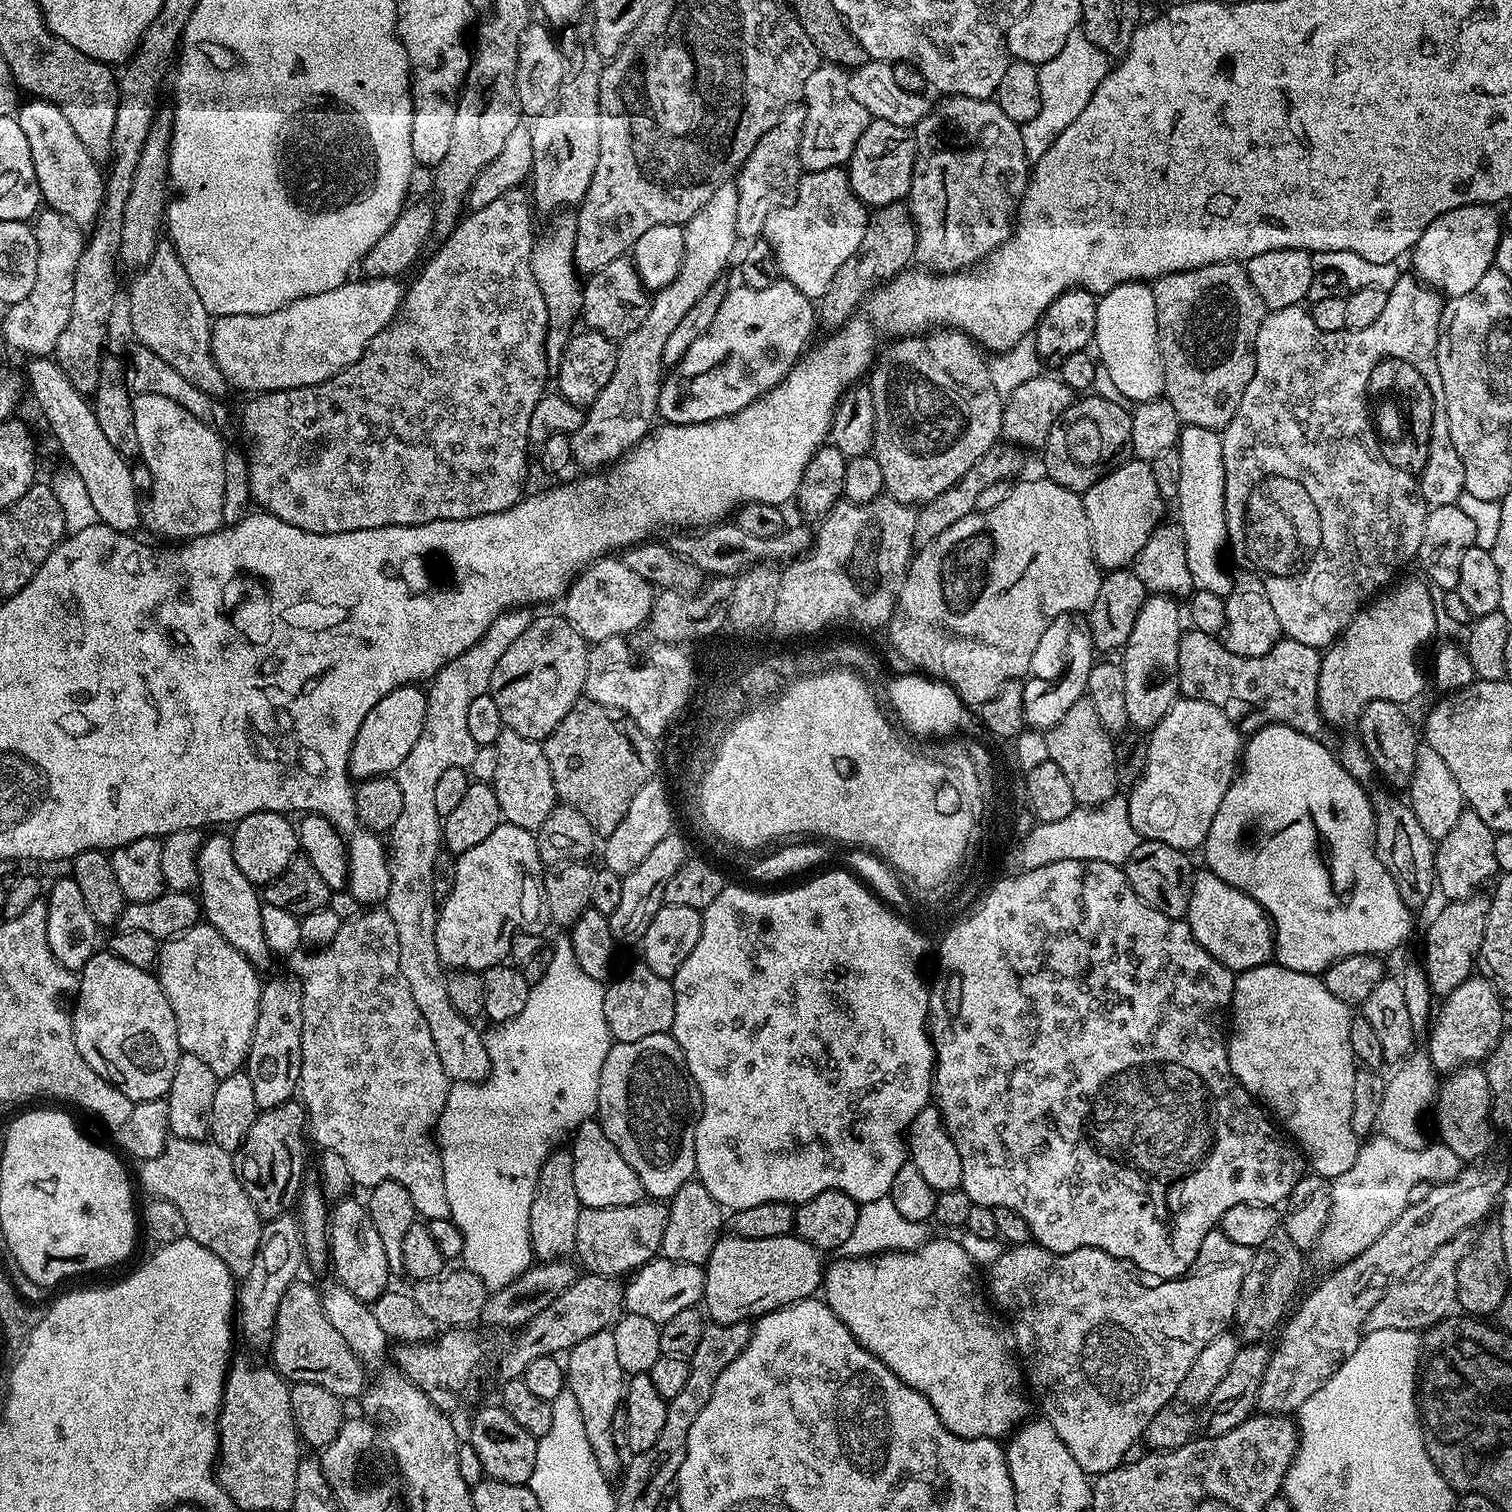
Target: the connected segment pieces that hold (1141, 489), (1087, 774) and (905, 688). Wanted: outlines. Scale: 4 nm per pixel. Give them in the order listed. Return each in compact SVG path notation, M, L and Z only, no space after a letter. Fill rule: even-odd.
M1129 458L1094 482L1083 493L1086 522L1090 522L1092 555L1104 570L1124 570L1135 561L1146 546L1146 538L1165 519L1166 501L1158 486L1154 486L1154 474L1147 460Z
M1087 698L1074 702L1074 706L1062 714L1060 721L1053 728L1047 729L1044 741L1048 759L1055 762L1062 774L1066 774L1077 805L1099 806L1111 796L1117 795L1114 736L1104 729L1098 714L1094 714L1094 706L1090 706Z
M909 673L887 683L886 698L910 731L922 736L920 738L946 738L954 733L967 734L978 728L977 717L968 713L971 712L969 705L951 687L933 677Z

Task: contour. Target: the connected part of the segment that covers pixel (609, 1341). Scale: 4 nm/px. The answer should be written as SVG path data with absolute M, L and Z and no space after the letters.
M605 1330L598 1334L590 1334L590 1338L582 1338L566 1353L566 1388L574 1394L578 1401L578 1410L582 1410L582 1423L586 1426L586 1438L594 1450L594 1458L605 1474L619 1473L622 1468L620 1452L616 1449L618 1433L614 1430L614 1414L621 1411L626 1391L626 1373L618 1366L618 1354L614 1351L614 1338L611 1331Z

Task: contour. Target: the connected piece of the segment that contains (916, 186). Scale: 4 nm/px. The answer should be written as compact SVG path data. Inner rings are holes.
M944 96L941 101L941 118L948 120L954 131L965 136L964 144L947 144L947 134L936 132L940 128L940 120L935 114L925 116L915 125L916 161L912 185L906 197L908 211L916 224L915 263L933 274L971 269L987 260L1001 244L1008 241L1030 175L1030 161L1022 142L1020 125L1002 114L995 99Z

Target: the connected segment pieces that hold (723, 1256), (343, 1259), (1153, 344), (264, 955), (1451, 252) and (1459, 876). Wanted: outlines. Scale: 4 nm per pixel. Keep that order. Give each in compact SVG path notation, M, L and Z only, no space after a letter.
M795 1234L778 1238L721 1235L707 1264L703 1265L703 1307L706 1312L708 1307L707 1315L715 1323L733 1324L739 1320L752 1322L787 1304L815 1297L826 1271L820 1259L820 1249Z
M341 1199L331 1209L328 1217L330 1268L336 1271L335 1283L339 1287L350 1290L354 1298L371 1302L377 1300L390 1288L386 1250L382 1250L382 1238L378 1238L378 1230L374 1230L374 1222L370 1218L367 1207L361 1201L359 1204L352 1199Z
M1143 281L1120 283L1108 292L1103 293L1096 303L1094 348L1098 350L1100 366L1106 370L1114 386L1118 387L1127 401L1144 403L1157 399L1164 390L1164 367L1161 351L1157 342L1157 311L1151 285Z
M216 830L213 836L205 835L200 841L200 849L196 851L196 869L198 870L198 903L202 909L202 916L207 923L214 926L214 930L218 930L218 934L222 934L222 938L226 938L226 942L230 942L230 946L234 946L234 950L238 950L242 955L250 961L257 970L264 970L271 960L274 960L274 954L266 946L266 936L262 934L262 916L260 906L262 903L261 893L258 891L257 885L251 884L246 878L246 874L242 874L242 870L238 870L238 862L234 862L234 850L232 849L231 835Z
M1467 204L1434 218L1410 253L1411 271L1416 279L1448 298L1474 290L1482 274L1494 266L1496 247L1502 235L1500 216L1496 211L1490 204Z
M1465 810L1458 818L1458 822L1450 834L1446 834L1435 845L1436 854L1436 878L1438 892L1445 897L1445 901L1465 900L1477 895L1484 883L1495 881L1498 876L1498 869L1494 862L1494 838L1496 833L1478 814Z

